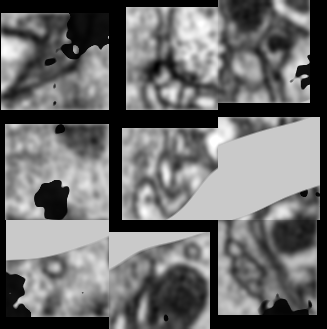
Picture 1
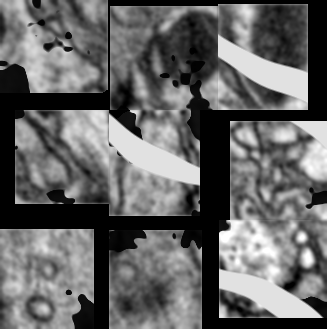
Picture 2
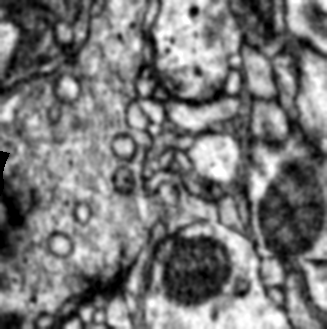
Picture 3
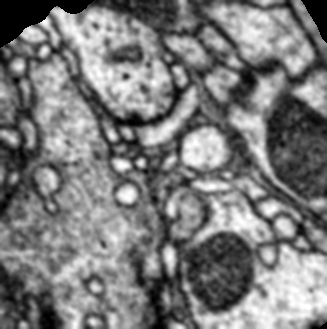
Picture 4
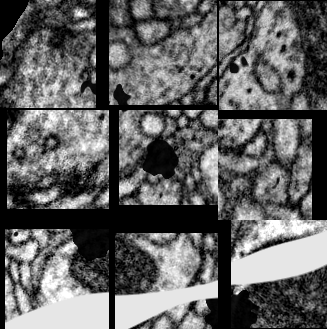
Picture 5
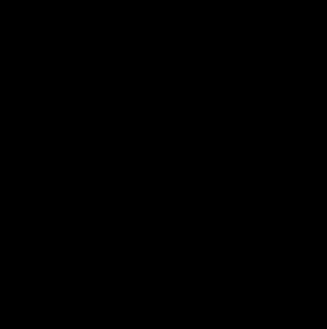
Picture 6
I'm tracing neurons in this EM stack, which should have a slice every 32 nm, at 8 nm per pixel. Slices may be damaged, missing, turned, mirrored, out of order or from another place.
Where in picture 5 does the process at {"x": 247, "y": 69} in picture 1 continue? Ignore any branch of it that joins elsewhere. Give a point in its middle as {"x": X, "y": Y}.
{"x": 287, "y": 136}

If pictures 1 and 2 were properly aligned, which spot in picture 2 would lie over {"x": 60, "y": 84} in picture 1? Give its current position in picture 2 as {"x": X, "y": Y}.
{"x": 113, "y": 268}

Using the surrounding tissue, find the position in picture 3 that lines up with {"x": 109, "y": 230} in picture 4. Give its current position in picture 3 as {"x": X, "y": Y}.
{"x": 88, "y": 167}

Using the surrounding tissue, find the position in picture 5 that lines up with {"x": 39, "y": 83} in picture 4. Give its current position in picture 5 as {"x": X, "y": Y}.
{"x": 209, "y": 20}

